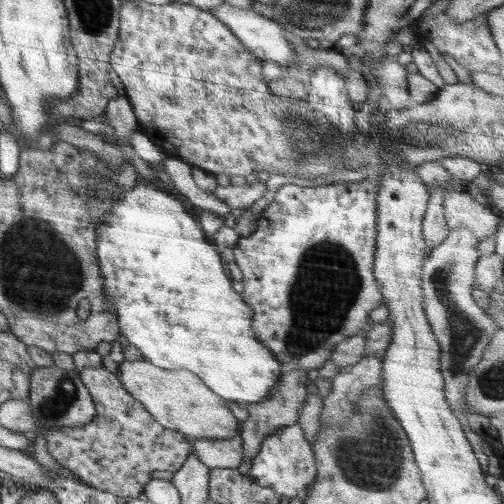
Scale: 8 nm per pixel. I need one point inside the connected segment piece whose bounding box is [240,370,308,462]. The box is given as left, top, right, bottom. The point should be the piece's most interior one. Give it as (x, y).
(281, 407)

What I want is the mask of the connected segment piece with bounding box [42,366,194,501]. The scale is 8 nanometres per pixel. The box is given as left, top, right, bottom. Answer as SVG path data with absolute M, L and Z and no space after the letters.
M102 366L82 369L78 375L94 401L97 417L84 426L63 425L62 428L50 428L49 430L43 428L42 434L45 436L46 448L50 456L66 469L73 471L74 475L84 483L102 492L131 501L139 497L145 490L152 479L152 472L167 470L176 473L184 465L186 458L189 458L194 452L188 443L187 435L164 428L159 422L156 422L144 405L128 394L121 380L114 373L109 373Z

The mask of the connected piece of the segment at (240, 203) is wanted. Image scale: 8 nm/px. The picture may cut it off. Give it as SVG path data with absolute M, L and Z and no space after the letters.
M265 173L263 179L258 182L247 182L242 186L218 185L212 193L230 208L248 209L256 200L262 198L266 192L266 183L269 181L270 174Z

